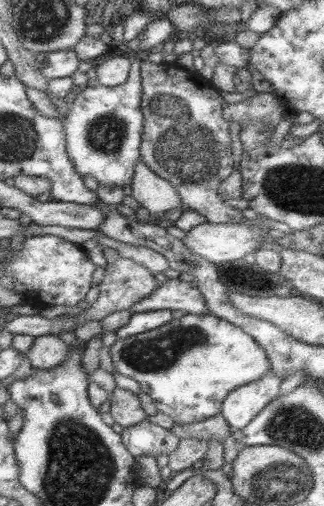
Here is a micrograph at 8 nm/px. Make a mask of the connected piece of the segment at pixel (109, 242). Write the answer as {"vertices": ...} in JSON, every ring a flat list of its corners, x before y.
{"vertices":[[96,236,94,238,94,242,100,247,108,247,110,249,114,249,119,256,122,258,130,259,136,262,136,264,141,264,146,270,149,270,153,275,158,272,164,272,166,268,168,268,167,260,161,254,157,254,154,250,128,245,124,243,120,243,114,241,112,238,108,236]]}

